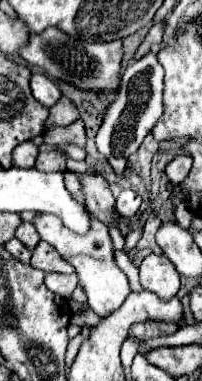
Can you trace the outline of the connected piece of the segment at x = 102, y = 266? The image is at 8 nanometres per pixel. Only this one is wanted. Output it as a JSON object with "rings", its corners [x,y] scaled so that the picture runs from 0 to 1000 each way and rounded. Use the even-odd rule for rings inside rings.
{"rings":[[[188,562],[158,588],[178,593],[198,630],[228,630],[248,646],[267,646],[277,661],[297,661],[307,677],[366,698],[386,745],[426,766],[446,814],[515,835],[604,803],[604,793],[624,787],[624,777],[653,761],[644,761],[624,719],[564,688],[564,661],[554,661],[564,646],[554,646],[554,625],[545,625],[525,588],[505,588],[485,572],[455,567],[455,593],[446,593],[446,609],[426,609],[426,614],[347,609],[307,588],[307,577],[287,577],[287,567],[267,567],[267,562]]]}

